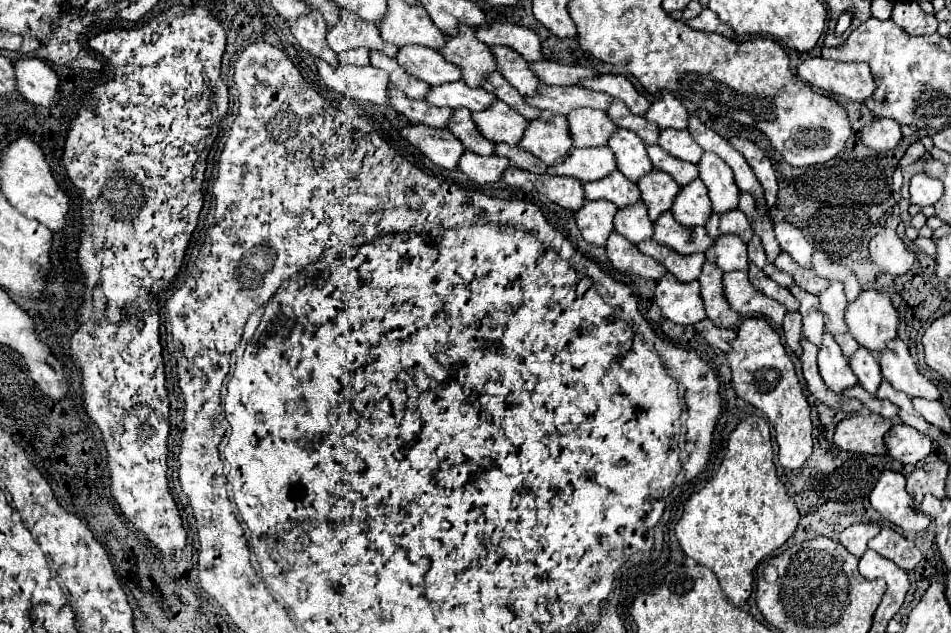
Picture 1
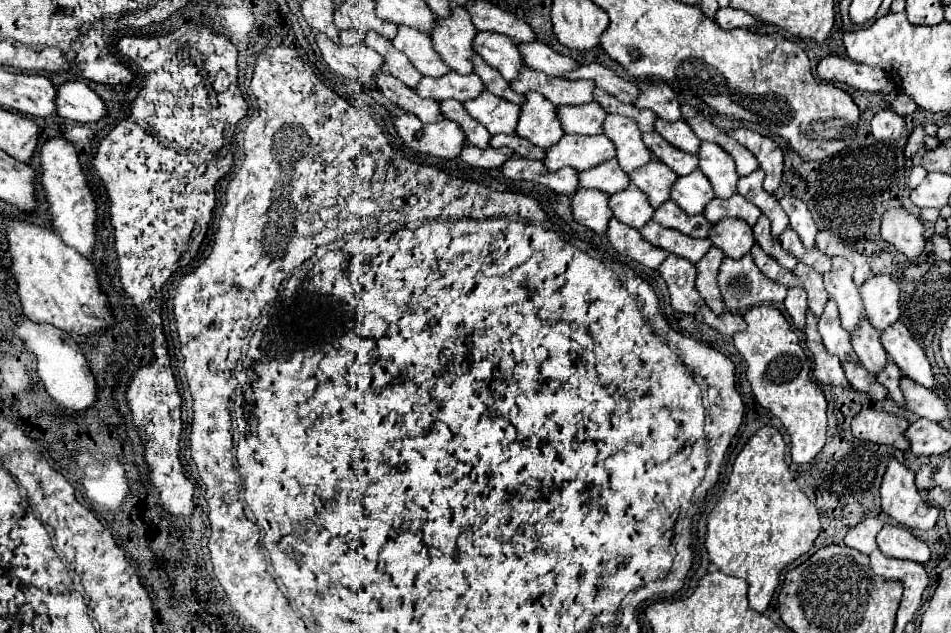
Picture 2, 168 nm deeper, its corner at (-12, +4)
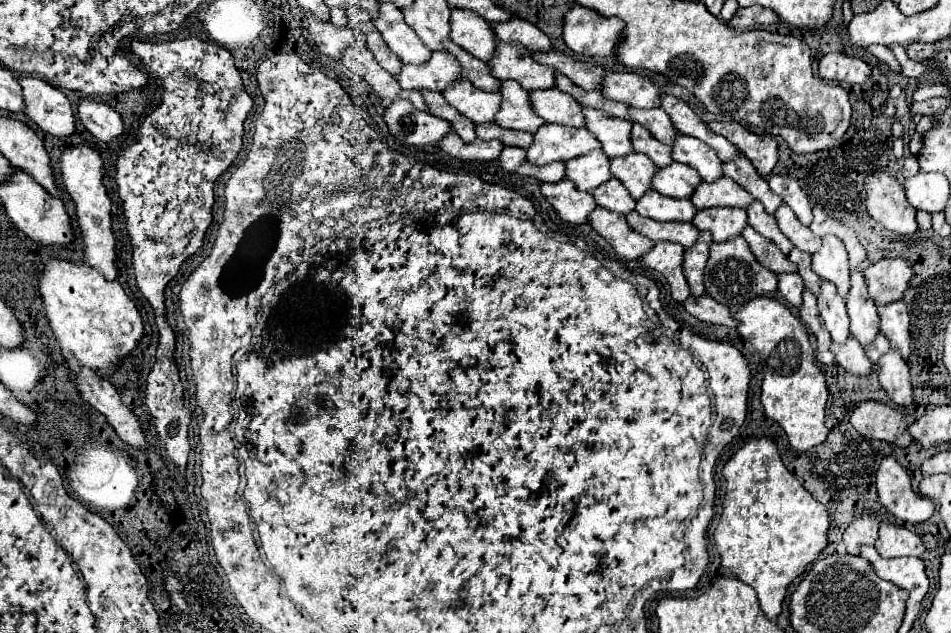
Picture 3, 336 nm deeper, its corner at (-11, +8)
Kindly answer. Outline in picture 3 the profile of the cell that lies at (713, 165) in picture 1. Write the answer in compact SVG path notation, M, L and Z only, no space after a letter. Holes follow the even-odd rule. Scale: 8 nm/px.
M678 135L674 141L672 157L678 163L694 167L706 183L714 183L716 179L724 177L722 161L716 157L716 151L712 151L712 147L706 143L700 143L700 139Z

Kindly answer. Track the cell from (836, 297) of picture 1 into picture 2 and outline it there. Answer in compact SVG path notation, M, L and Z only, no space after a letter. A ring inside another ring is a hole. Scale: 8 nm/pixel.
M843 257L831 259L831 271L823 273L823 283L829 297L839 307L839 317L845 325L845 331L853 331L853 327L863 317L863 303L859 297L859 289L851 279L853 265Z

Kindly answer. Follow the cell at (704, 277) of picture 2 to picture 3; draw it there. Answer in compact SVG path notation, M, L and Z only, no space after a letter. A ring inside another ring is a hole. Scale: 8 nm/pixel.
M702 231L698 237L698 243L690 247L684 253L684 275L688 279L688 285L692 289L692 295L704 295L704 267L710 255L712 235L708 231Z

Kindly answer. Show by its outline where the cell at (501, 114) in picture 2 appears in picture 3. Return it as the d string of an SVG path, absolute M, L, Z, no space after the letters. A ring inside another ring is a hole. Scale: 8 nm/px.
M466 79L448 87L444 91L444 97L456 111L460 111L464 117L468 117L474 123L494 121L496 111L500 111L502 103L500 93L480 91L478 87L472 87L472 83L468 83Z

